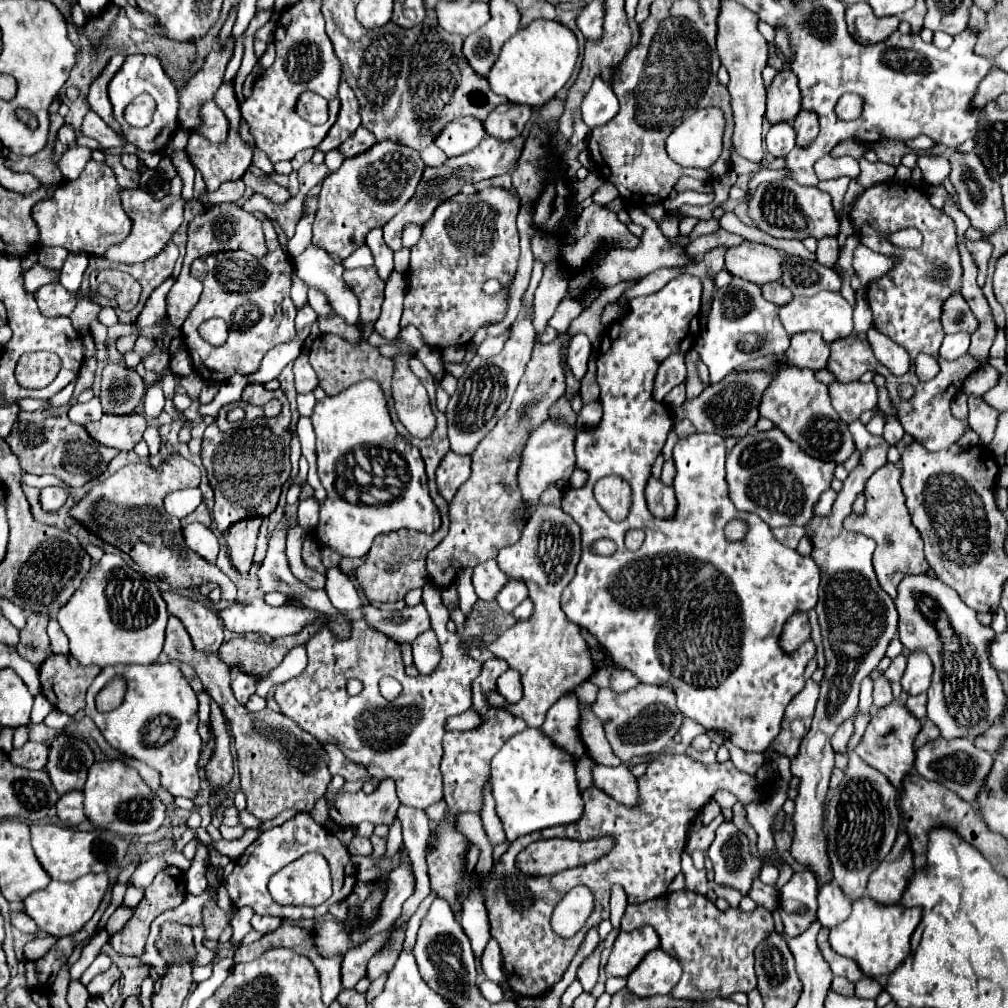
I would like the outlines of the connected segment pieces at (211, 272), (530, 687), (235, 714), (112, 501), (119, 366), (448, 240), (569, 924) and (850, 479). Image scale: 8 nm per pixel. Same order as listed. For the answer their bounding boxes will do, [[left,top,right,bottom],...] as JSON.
[[182,221,296,381],[470,505,594,727],[164,615,332,821],[70,455,236,601],[100,361,144,415],[400,187,520,349],[550,886,594,939],[790,421,898,887]]

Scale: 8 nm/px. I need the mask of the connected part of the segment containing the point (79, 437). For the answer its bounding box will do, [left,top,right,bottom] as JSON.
[6,407,118,487]

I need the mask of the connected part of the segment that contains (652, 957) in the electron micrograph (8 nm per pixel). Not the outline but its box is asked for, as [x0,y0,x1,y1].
[626,949,682,997]

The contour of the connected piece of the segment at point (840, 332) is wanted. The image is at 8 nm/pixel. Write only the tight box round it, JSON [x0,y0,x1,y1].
[778,291,852,343]

